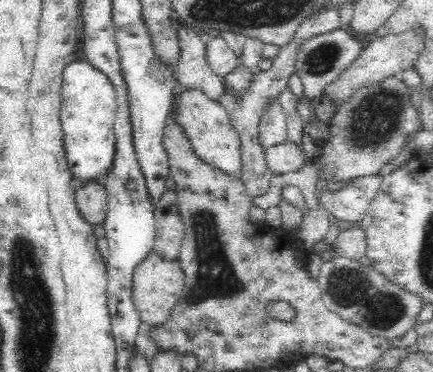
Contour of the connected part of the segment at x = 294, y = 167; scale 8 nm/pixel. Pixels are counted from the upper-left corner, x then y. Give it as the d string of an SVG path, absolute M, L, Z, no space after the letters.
M287 138L284 142L265 149L265 159L273 175L295 172L309 161L302 146Z

